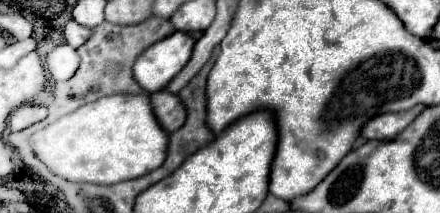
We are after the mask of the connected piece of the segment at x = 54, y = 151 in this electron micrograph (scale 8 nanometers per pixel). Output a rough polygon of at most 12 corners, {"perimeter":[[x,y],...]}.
{"perimeter":[[111,94],[31,136],[71,182],[159,168],[167,130],[149,94]]}

